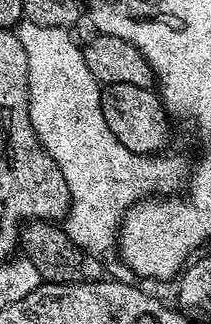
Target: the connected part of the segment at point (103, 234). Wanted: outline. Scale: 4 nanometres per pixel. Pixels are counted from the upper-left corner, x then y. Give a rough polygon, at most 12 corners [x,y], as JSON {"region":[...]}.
{"region":[[23,19],[29,115],[61,167],[61,228],[106,276],[137,201],[175,195],[181,154],[129,151],[67,29]]}

